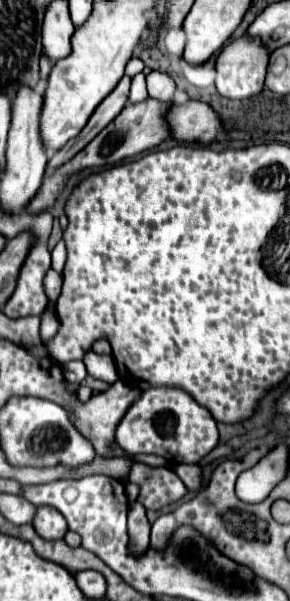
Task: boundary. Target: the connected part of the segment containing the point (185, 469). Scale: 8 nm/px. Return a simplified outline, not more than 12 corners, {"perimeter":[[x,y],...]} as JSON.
{"perimeter":[[177,464],[175,472],[187,490],[203,484],[201,464]]}

